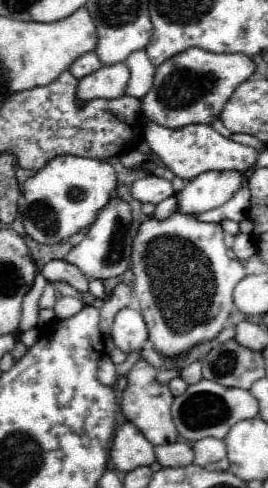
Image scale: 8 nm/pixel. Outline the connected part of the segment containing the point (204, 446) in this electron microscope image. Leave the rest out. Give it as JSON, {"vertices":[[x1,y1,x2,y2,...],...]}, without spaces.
{"vertices":[[202,438,194,446,194,464,208,470,228,470,226,444,218,438]]}

